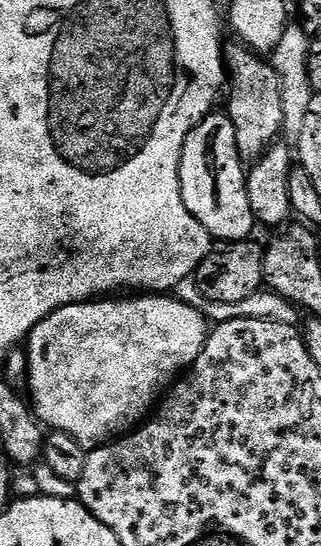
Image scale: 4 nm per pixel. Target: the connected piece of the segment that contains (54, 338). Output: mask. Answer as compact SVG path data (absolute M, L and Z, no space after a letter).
M142 294L139 297L139 300L122 301L114 300L118 298L98 298L85 304L69 304L63 308L57 308L48 318L40 321L29 334L25 348L27 347L26 364L30 367L31 397L29 396L29 399L32 401L33 411L47 429L55 428L56 431L71 436L75 440L73 442L75 445L101 446L111 438L133 429L139 422L145 421L151 415L155 405L159 403L163 393L175 383L176 378L181 377L190 365L196 362L196 358L204 350L208 335L208 321L195 305L193 308L182 300L173 300L173 295L170 294Z

